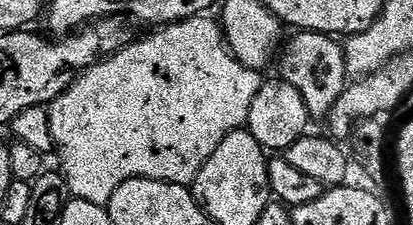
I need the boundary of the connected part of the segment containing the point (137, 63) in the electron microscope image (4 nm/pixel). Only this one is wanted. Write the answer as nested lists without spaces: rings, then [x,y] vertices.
[[[209,16],[188,18],[182,22],[174,22],[164,28],[153,32],[150,38],[142,42],[130,41],[128,46],[118,50],[116,54],[108,55],[97,65],[86,70],[78,76],[60,98],[56,98],[48,107],[49,119],[51,120],[51,134],[55,147],[56,157],[61,157],[60,173],[65,175],[69,185],[69,193],[74,198],[82,198],[91,204],[99,204],[108,207],[111,196],[115,196],[115,188],[119,188],[127,180],[132,178],[150,178],[160,182],[174,182],[180,186],[189,186],[199,176],[203,164],[211,160],[211,155],[219,144],[231,132],[242,129],[249,121],[251,104],[259,92],[262,75],[258,71],[247,68],[235,55],[229,51],[229,45],[225,43],[225,33],[221,30],[220,21],[209,19]]]

